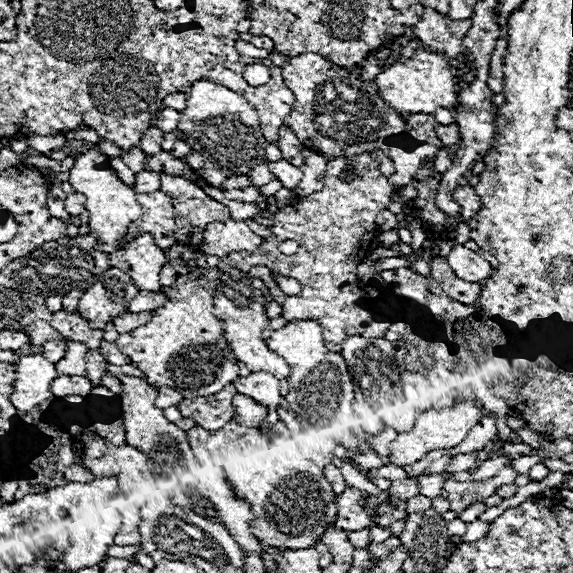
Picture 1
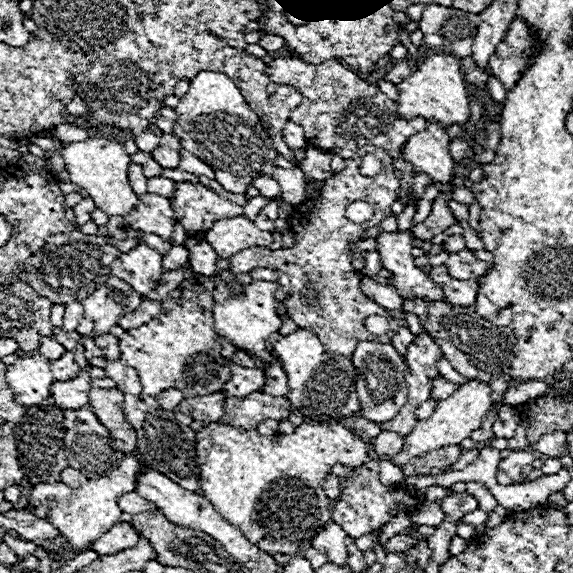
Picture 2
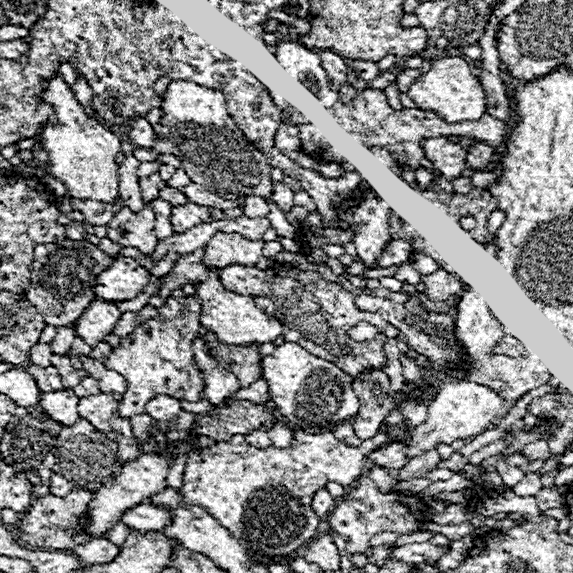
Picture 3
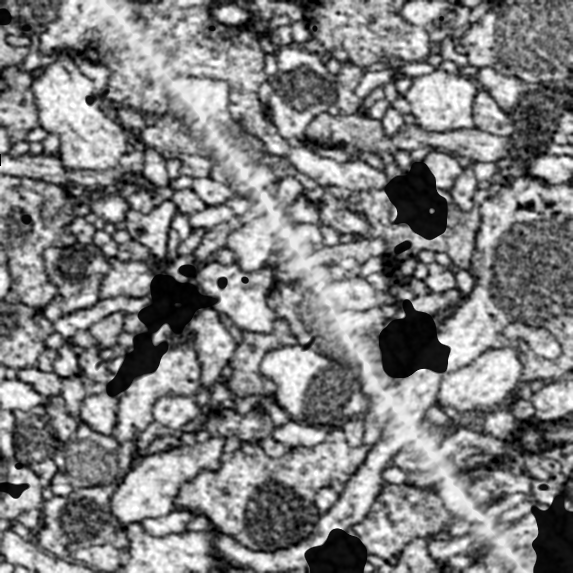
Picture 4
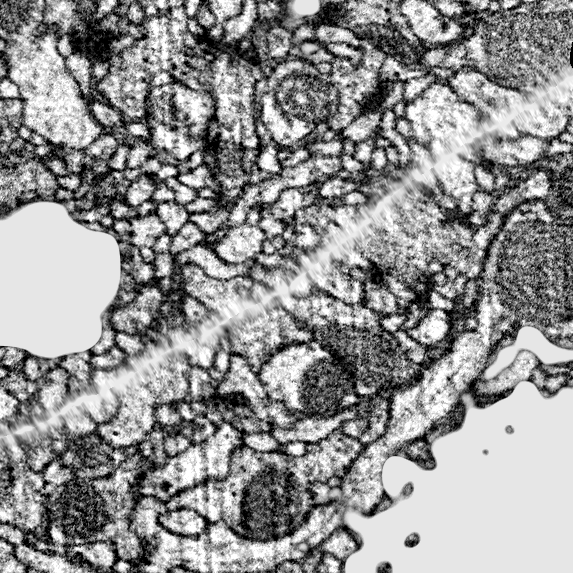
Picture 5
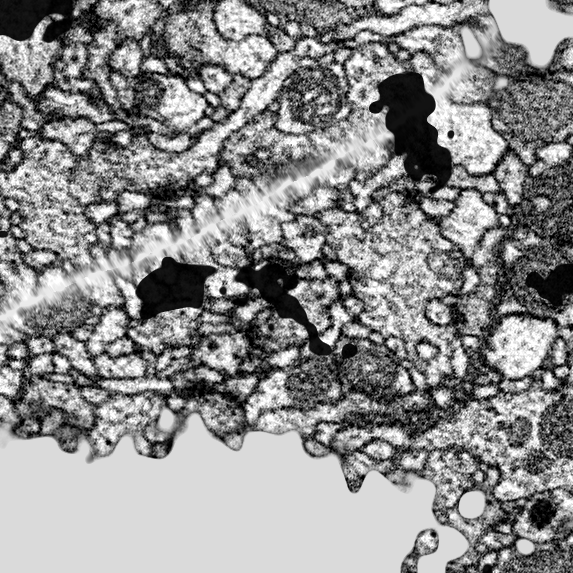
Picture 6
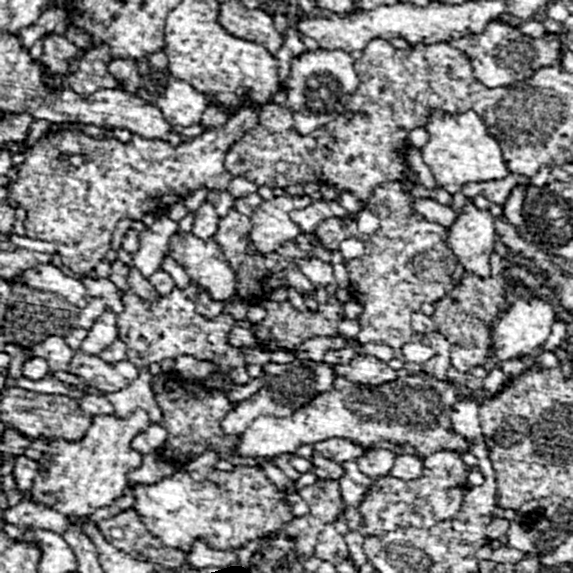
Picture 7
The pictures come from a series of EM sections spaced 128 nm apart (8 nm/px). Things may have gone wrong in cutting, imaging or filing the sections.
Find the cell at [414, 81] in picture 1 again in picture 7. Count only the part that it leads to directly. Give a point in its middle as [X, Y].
[460, 151]

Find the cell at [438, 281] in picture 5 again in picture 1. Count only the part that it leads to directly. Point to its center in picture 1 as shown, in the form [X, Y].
[471, 267]

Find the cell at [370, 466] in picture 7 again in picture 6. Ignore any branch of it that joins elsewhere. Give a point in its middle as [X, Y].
[377, 450]

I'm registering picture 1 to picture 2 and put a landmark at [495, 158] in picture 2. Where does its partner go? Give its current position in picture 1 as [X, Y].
[490, 160]

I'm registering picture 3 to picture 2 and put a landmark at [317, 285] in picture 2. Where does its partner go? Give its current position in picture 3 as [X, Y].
[309, 293]

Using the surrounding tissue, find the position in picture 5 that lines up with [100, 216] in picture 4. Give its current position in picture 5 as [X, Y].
[89, 215]

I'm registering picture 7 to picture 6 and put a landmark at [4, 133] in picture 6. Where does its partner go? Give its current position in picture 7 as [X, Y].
[10, 129]

